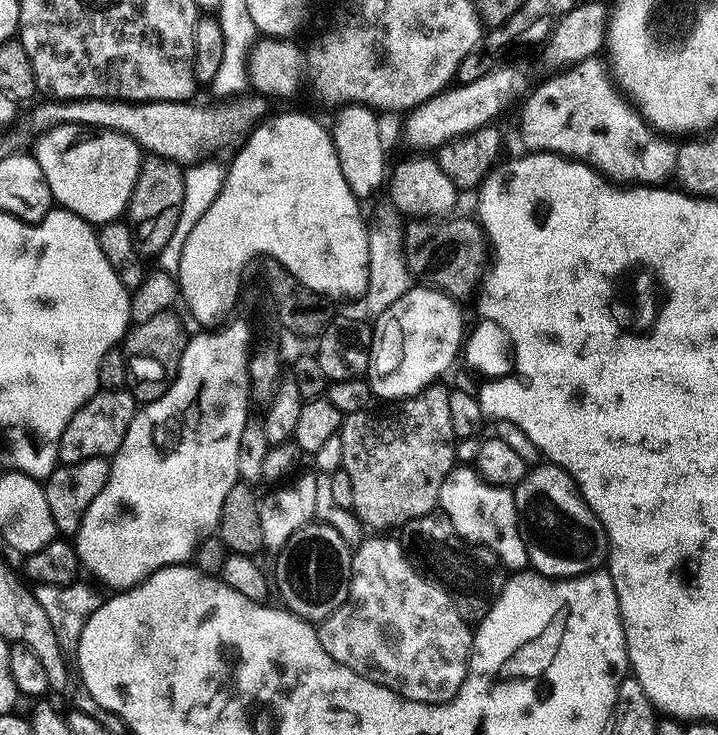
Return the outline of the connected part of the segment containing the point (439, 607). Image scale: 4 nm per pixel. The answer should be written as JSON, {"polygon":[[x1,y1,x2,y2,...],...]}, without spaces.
{"polygon":[[372,534,372,537,361,539,360,543,355,545,352,554,352,585,348,591,349,597,342,607,334,610,334,614,330,614,319,625,320,641,322,642,322,650,326,650,326,654,330,654,330,658,334,658,334,662,338,662,342,666,346,666,355,672,361,672,364,676,368,676,378,683,384,684,390,690,394,690,399,696,405,700,413,700,414,702,422,702,429,706,445,704,446,701,452,700,460,693,462,682,468,673,468,659,472,653,473,629,470,627,469,621,460,617,460,611,457,610,452,602,451,596,440,587,439,584,433,582,413,561,405,554,404,548,400,545,399,539,392,540,388,534]]}

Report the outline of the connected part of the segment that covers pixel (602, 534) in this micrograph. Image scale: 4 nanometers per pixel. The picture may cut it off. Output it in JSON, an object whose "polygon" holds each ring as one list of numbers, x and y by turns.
{"polygon":[[540,462,529,471,523,484,516,485,514,495,528,562,535,571,567,580,607,565,610,545,606,530,566,470,556,464]]}

